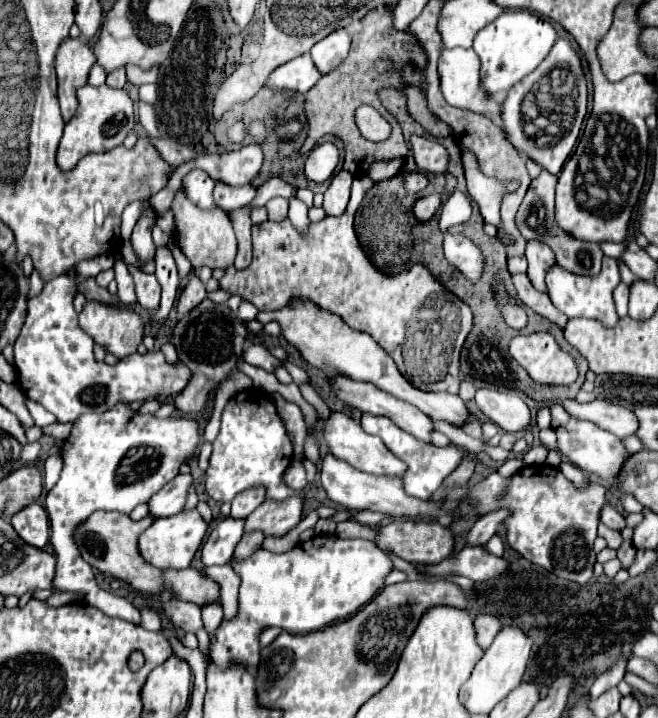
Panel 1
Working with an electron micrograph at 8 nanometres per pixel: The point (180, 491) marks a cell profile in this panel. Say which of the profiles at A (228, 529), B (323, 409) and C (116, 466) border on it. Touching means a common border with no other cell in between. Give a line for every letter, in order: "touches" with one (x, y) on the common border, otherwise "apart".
A: apart
B: apart
C: touches (162, 487)

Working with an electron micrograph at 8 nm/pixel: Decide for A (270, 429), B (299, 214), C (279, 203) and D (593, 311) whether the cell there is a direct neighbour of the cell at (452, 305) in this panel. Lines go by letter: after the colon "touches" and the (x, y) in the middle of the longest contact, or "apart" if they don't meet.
A: apart
B: touches (298, 229)
C: touches (277, 221)
D: apart

